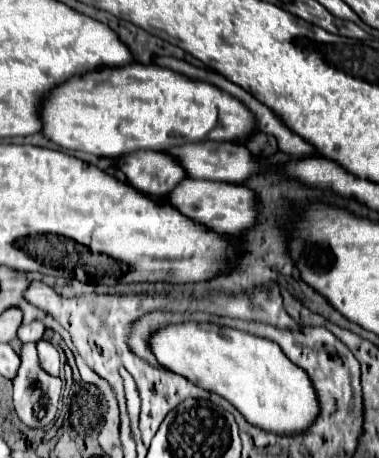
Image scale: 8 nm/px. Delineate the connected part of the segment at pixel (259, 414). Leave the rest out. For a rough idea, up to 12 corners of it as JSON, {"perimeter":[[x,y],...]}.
{"perimeter":[[191,320],[151,332],[163,368],[257,428],[317,416],[305,370],[271,340]]}

